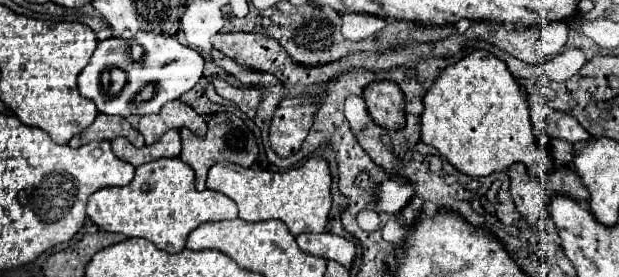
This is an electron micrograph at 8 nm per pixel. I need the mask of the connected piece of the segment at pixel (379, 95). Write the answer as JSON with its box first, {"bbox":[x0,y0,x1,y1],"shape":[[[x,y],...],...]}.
{"bbox":[363,80,405,130],"shape":[[[391,80],[371,82],[363,90],[363,98],[367,102],[367,110],[375,124],[397,130],[405,124],[405,96],[399,84]]]}

